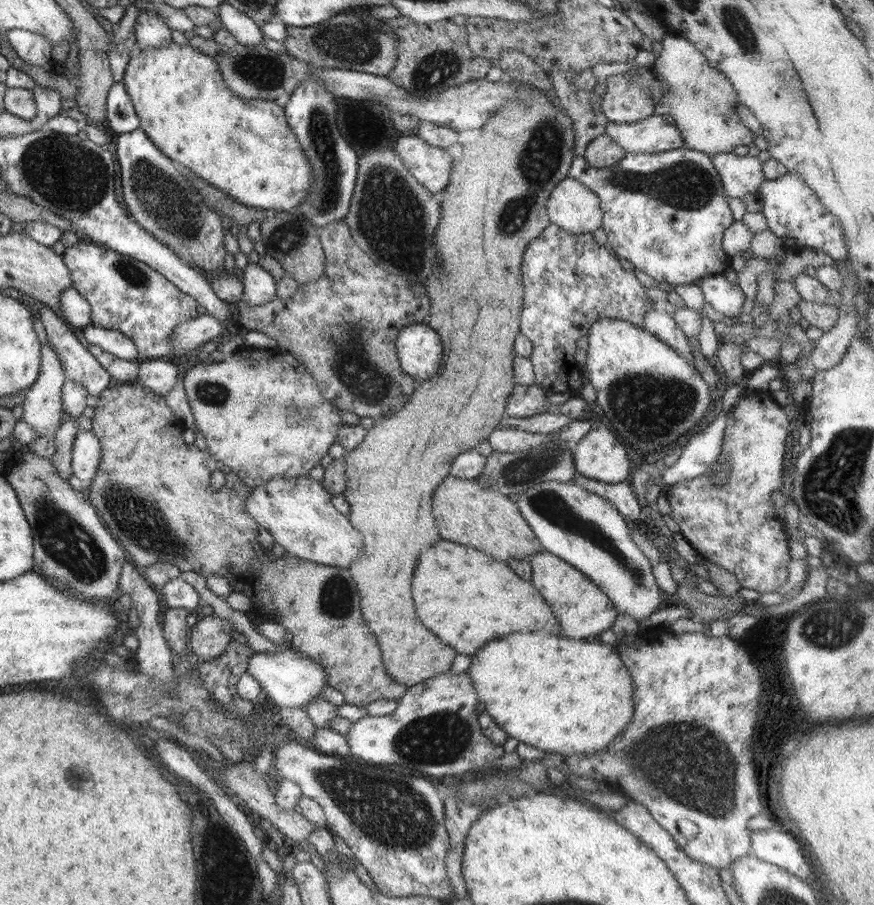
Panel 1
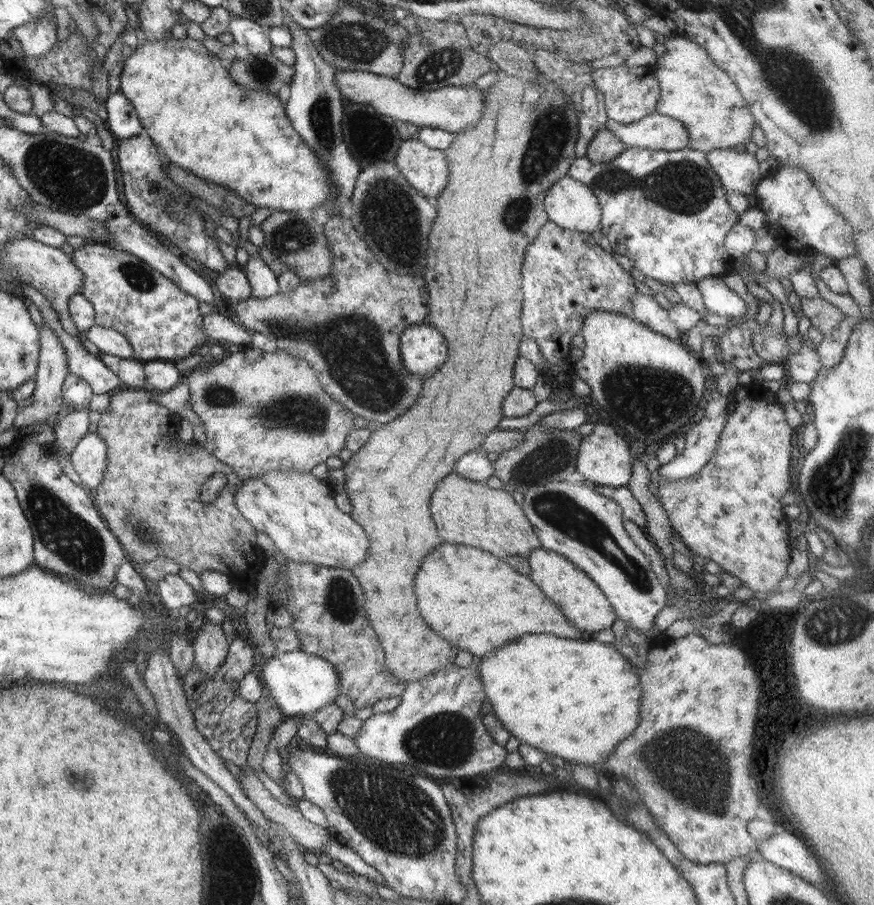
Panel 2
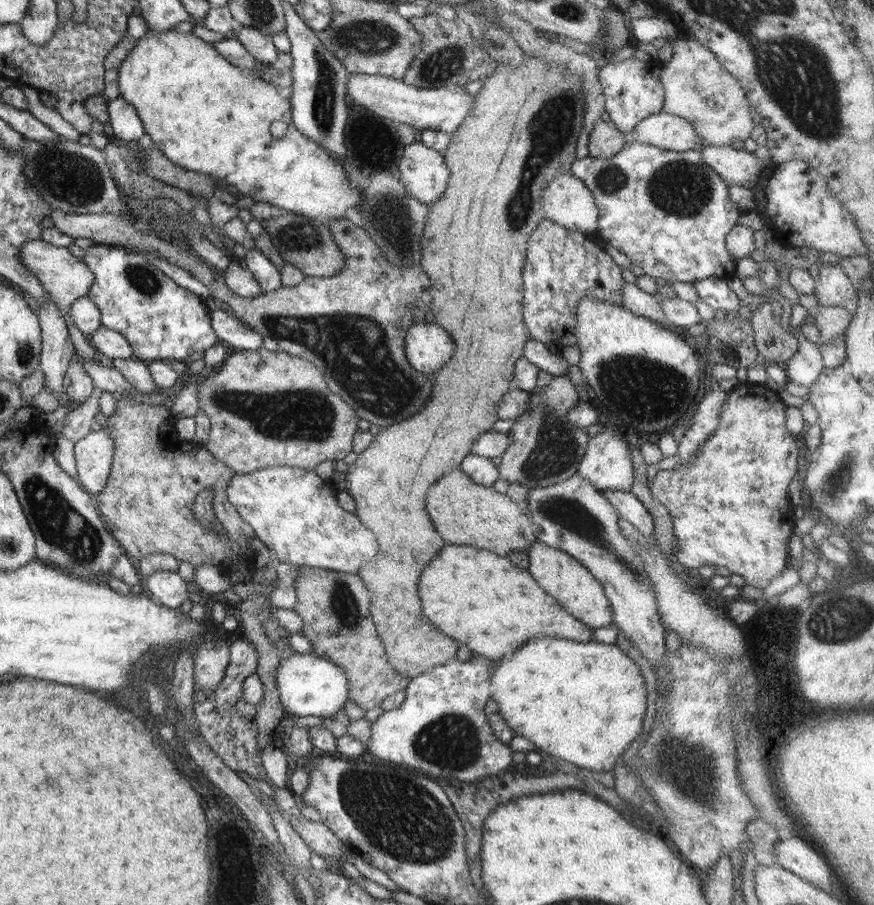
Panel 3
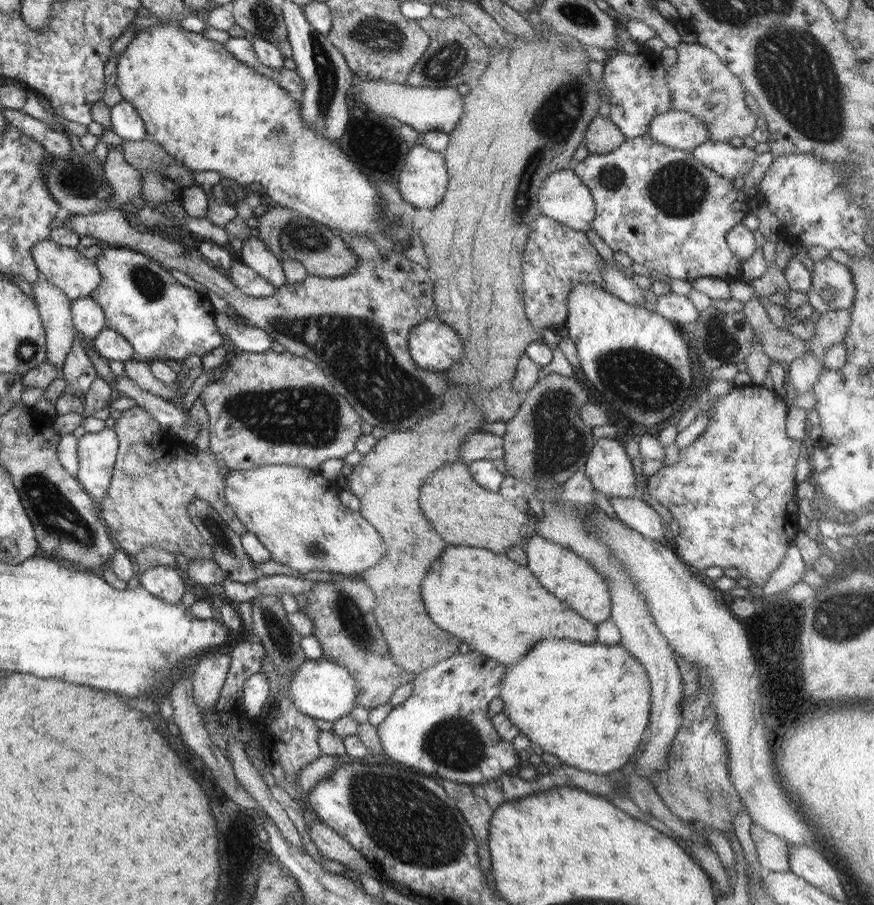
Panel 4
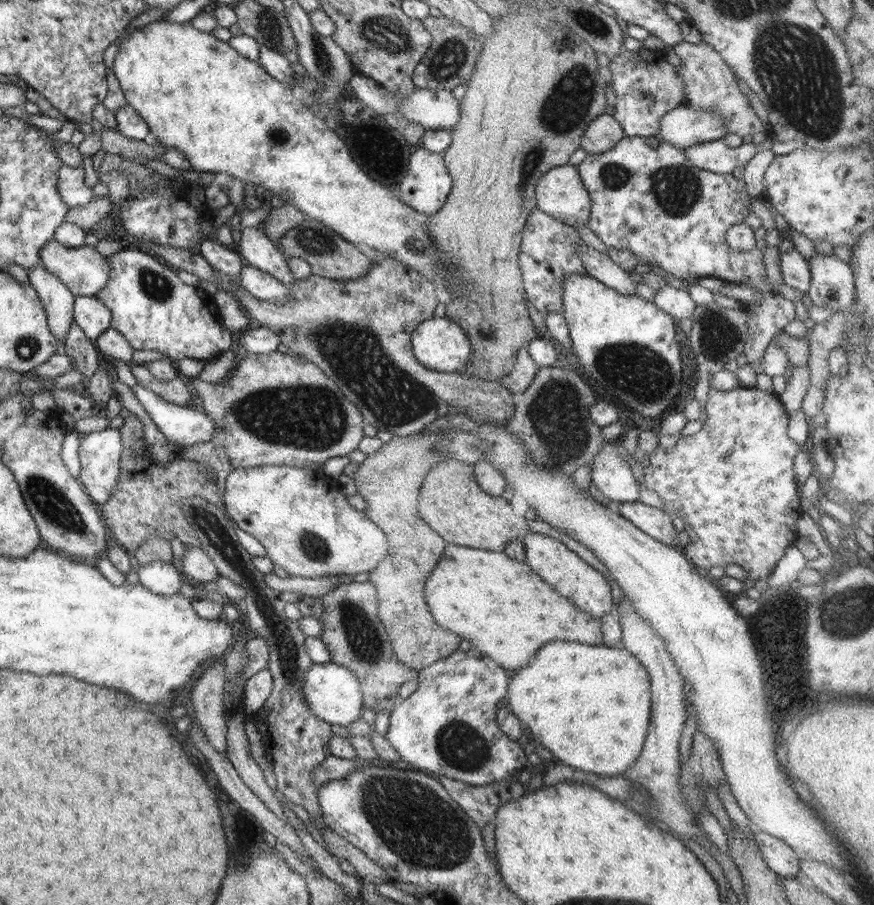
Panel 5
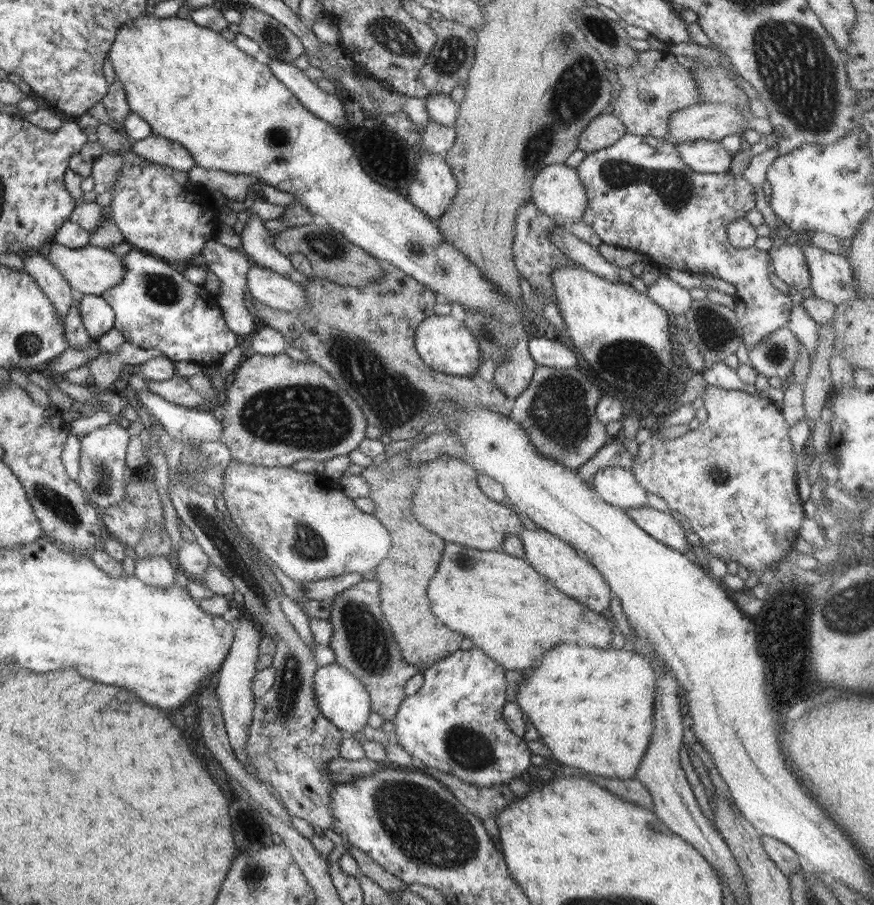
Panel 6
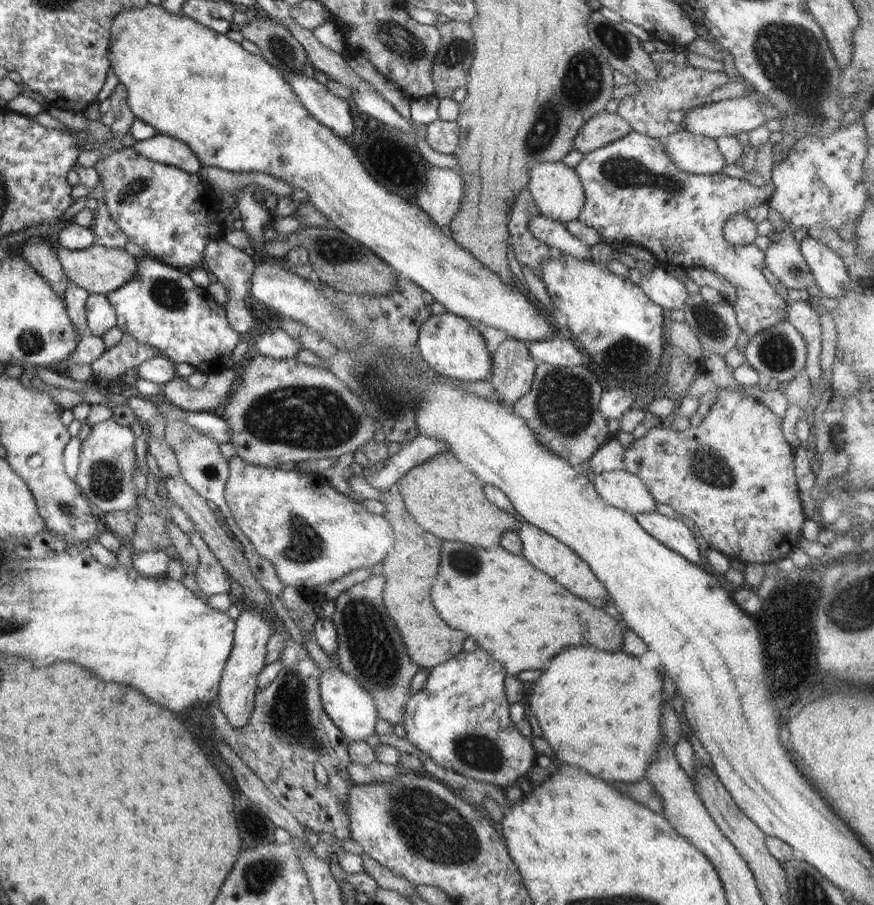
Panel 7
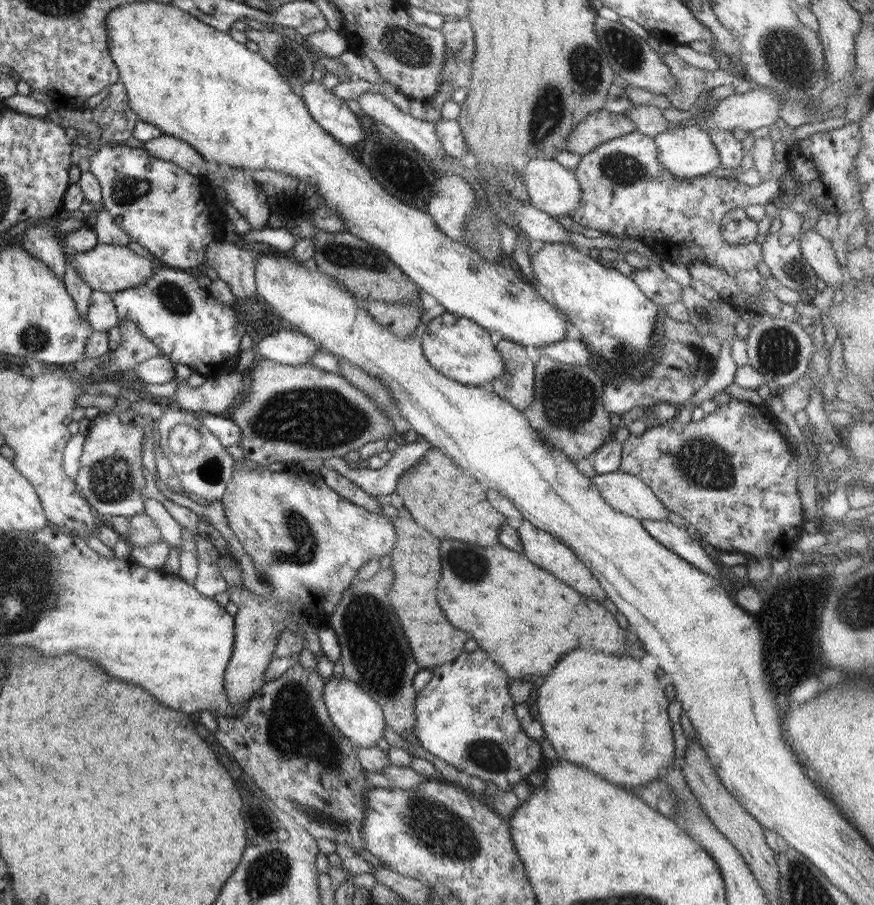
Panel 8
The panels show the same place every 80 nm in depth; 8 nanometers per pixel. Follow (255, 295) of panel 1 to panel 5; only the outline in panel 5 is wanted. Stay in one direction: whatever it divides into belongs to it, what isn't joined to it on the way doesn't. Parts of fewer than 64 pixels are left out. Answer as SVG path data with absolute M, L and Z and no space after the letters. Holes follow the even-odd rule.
M261 225L241 227L238 250L246 265L270 274L286 285L296 281L285 254L266 236Z

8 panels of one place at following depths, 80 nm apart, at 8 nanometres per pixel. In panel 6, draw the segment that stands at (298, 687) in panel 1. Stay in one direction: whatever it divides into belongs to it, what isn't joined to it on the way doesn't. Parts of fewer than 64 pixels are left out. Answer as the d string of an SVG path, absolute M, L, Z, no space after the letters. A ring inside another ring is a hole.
M335 662L319 667L314 674L313 685L315 702L317 702L319 712L330 720L334 726L348 732L347 736L353 732L360 732L362 727L368 724L368 715L372 711L370 695L358 678L350 674L346 668L342 668Z

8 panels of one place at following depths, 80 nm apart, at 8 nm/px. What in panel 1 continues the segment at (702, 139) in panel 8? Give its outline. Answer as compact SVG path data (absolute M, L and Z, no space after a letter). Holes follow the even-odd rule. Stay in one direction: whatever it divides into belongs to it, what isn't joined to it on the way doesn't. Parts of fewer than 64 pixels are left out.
M722 151L711 157L726 198L742 199L748 194L758 194L761 184L766 180L758 156L739 156L734 151Z

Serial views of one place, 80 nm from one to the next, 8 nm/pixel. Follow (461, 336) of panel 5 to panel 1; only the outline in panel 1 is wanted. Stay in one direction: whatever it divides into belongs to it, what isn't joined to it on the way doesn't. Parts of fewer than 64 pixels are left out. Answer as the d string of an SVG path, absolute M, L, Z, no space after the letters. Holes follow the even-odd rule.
M412 323L399 330L395 345L400 368L418 383L438 374L444 347L436 330Z

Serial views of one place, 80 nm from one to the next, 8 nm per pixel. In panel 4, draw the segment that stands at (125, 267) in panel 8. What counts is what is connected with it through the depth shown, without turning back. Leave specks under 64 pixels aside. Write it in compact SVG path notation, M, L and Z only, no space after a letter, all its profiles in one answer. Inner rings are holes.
M48 239L37 242L32 248L32 255L40 276L43 275L43 278L56 288L61 288L70 301L77 300L77 298L90 297L92 291L102 280L95 258L86 259L75 248L60 246L53 240Z

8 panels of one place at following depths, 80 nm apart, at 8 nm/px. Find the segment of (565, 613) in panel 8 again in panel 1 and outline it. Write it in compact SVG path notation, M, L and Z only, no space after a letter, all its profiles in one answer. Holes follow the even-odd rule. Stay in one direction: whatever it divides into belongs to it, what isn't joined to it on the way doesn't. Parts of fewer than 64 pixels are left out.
M440 540L434 546L430 546L418 558L418 566L412 578L412 596L414 596L414 606L422 624L430 628L442 642L452 646L458 654L473 655L486 642L502 634L512 634L520 630L526 630L526 632L546 630L548 634L561 634L559 619L556 618L538 589L534 588L530 579L522 580L504 562L492 560L490 556L470 546L462 546L446 540Z

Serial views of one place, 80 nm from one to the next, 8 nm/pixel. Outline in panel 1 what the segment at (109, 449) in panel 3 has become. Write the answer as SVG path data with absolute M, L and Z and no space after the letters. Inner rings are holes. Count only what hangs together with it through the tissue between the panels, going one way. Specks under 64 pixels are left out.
M78 430L72 445L71 466L73 475L88 487L98 470L102 458L99 438L91 431Z

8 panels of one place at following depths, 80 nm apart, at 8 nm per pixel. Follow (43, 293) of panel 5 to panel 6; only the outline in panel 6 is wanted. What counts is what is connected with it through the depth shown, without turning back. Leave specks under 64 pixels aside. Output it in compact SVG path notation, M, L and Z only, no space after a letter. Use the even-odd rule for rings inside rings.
M33 254L25 258L24 268L38 286L45 291L45 295L53 302L57 316L66 318L75 303L76 292L62 273L43 254Z

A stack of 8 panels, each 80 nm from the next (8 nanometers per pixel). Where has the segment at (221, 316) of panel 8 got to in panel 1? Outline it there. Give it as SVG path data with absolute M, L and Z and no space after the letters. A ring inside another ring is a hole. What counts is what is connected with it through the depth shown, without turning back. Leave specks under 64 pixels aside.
M87 240L66 247L63 255L69 270L72 271L74 288L91 306L91 324L100 328L119 330L130 337L138 347L139 361L168 358L171 353L171 336L174 329L181 322L198 316L199 302L193 296L182 292L173 282L145 262Z

